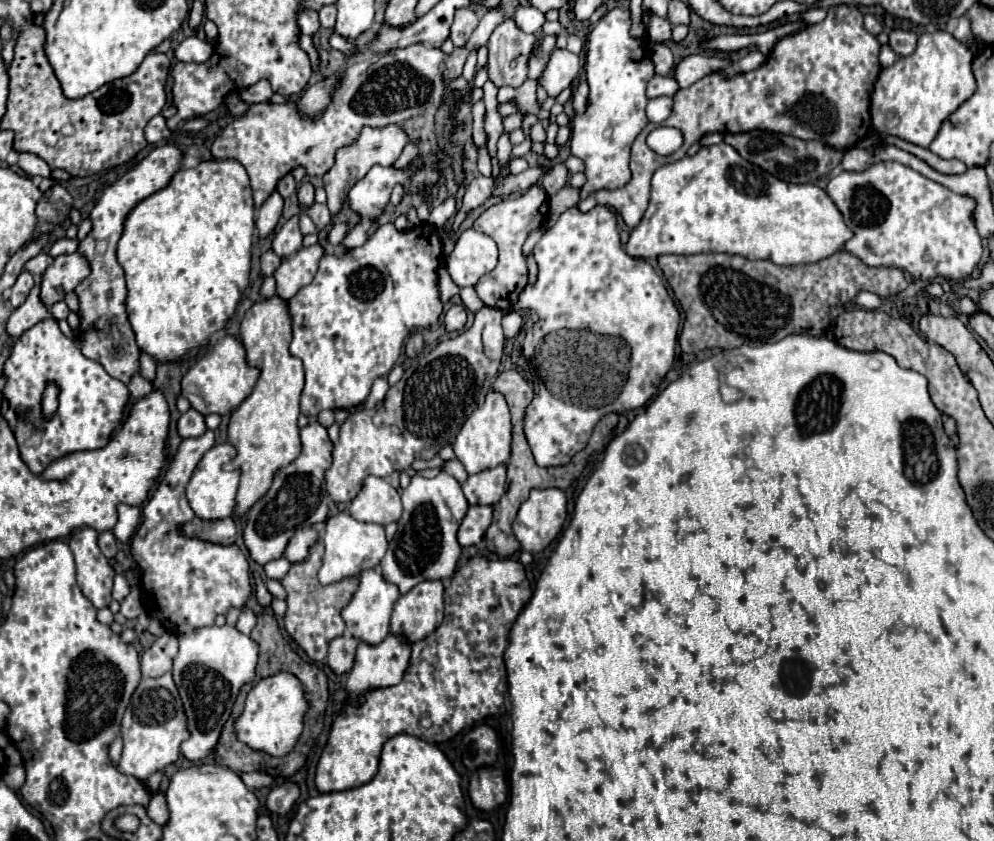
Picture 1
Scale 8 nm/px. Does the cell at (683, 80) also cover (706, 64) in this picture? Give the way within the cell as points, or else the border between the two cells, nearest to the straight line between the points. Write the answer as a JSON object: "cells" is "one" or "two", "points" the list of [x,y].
{"cells":"one","points":[[686,65]]}

